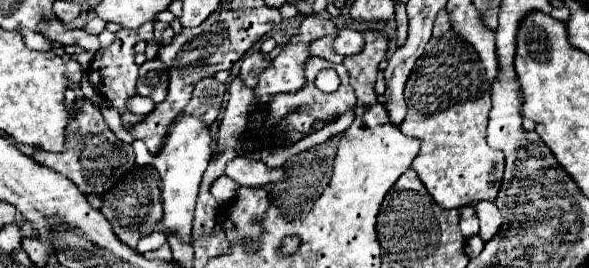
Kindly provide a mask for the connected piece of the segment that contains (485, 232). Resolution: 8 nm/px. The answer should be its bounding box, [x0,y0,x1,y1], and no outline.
[473,200,503,240]

